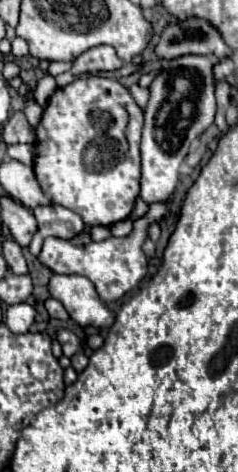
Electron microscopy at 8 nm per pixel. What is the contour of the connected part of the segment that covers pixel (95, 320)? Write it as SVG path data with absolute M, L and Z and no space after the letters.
M55 274L49 280L49 292L59 300L69 316L79 326L93 326L99 330L109 330L115 322L115 312L103 304L95 286L85 276Z

